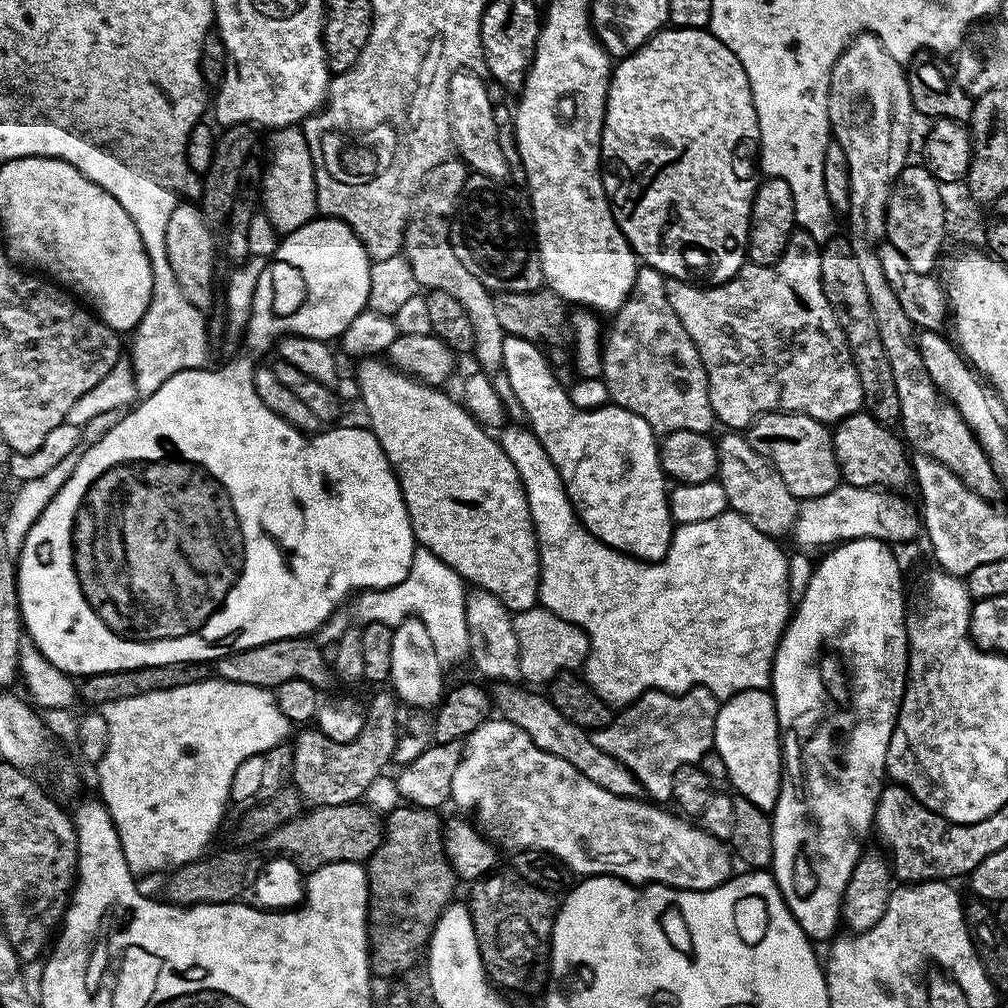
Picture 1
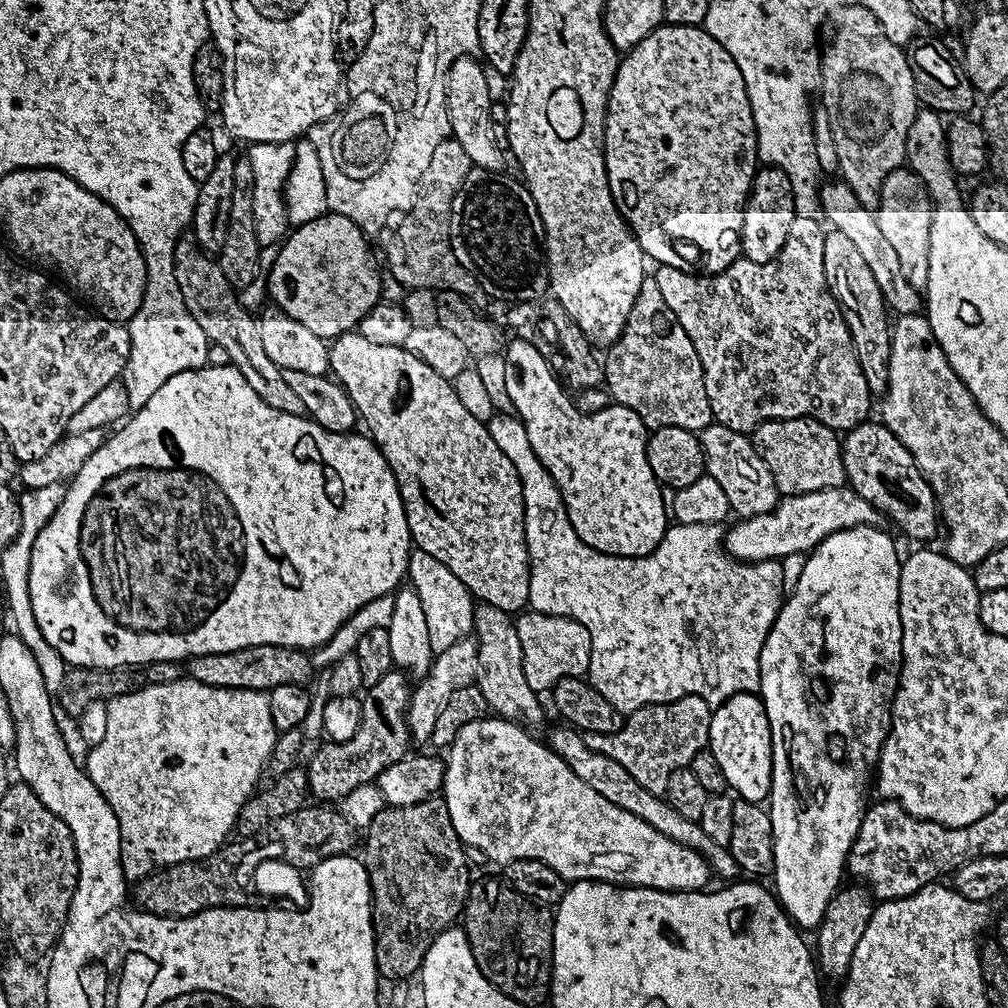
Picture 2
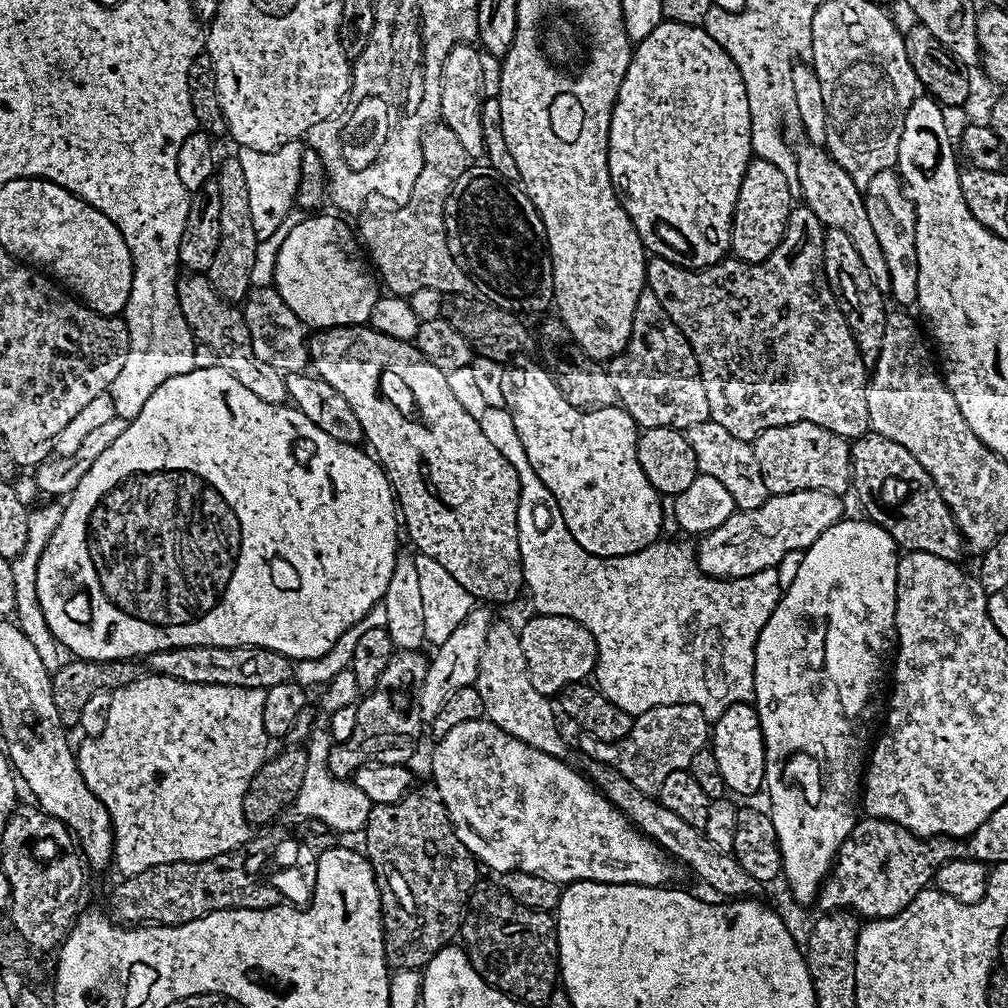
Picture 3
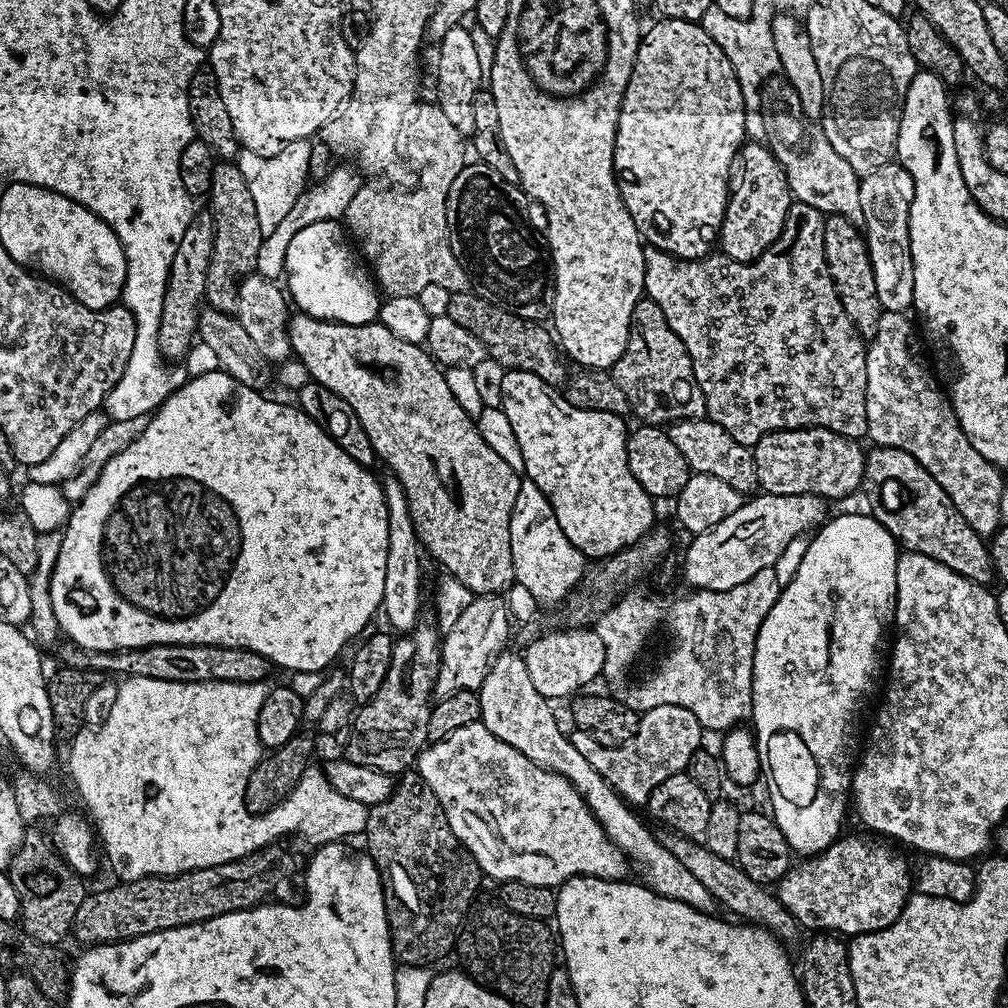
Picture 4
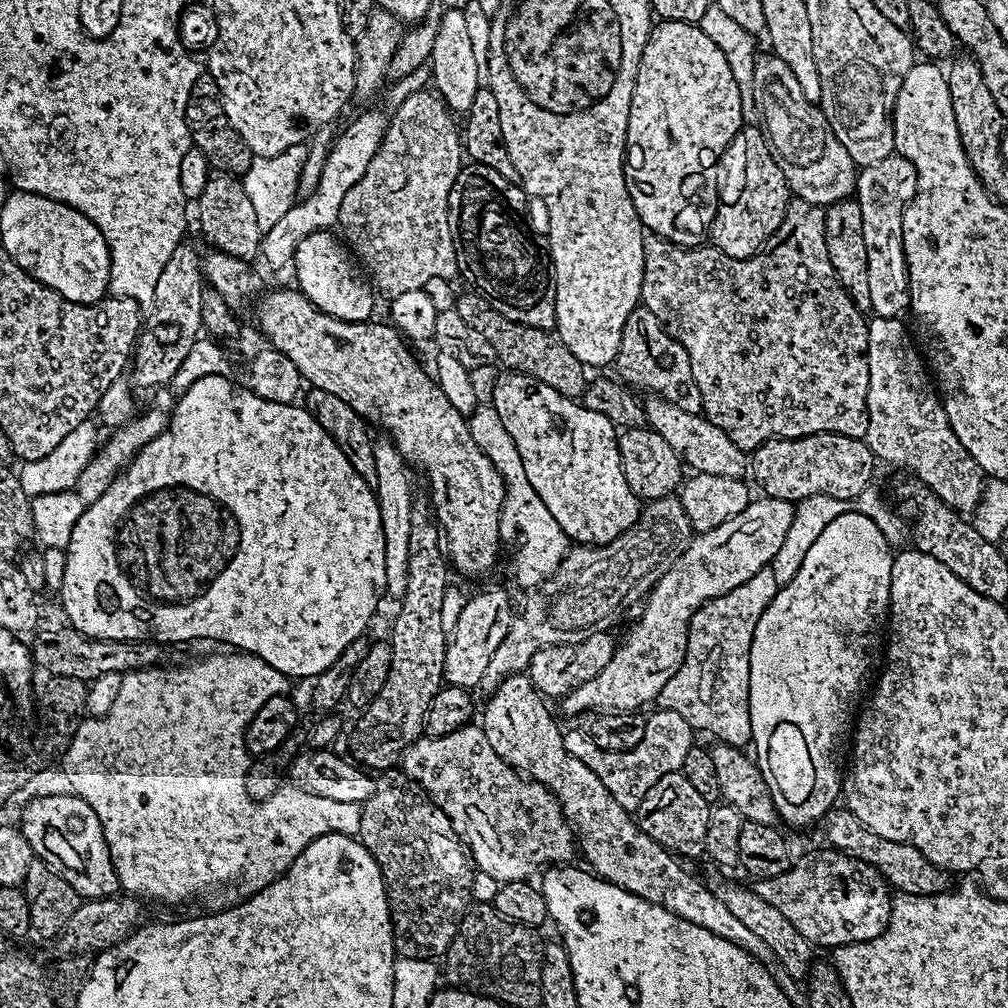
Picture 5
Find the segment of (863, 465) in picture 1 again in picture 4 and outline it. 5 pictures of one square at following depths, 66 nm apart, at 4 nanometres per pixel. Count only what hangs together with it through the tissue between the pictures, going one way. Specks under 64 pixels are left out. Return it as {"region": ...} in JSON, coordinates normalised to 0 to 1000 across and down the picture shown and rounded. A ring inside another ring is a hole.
{"region":[[[872,442],[864,446],[857,454],[855,488],[861,491],[863,510],[870,518],[900,547],[919,550],[968,579],[983,580],[986,568],[981,541],[950,510],[938,486],[899,446]]]}

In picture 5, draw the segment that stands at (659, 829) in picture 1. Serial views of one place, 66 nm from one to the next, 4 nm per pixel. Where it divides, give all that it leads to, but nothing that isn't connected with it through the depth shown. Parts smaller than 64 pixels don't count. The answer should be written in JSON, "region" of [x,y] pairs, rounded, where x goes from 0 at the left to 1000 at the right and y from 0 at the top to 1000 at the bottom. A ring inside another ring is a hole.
{"region":[[[476,720],[456,722],[453,726],[447,726],[441,730],[430,730],[428,732],[418,732],[414,734],[413,737],[405,741],[404,746],[402,746],[399,751],[399,766],[400,769],[406,770],[408,774],[415,775],[422,786],[425,787],[425,791],[439,804],[442,808],[442,812],[446,812],[446,815],[450,819],[453,829],[455,829],[457,834],[462,838],[471,860],[477,865],[486,867],[486,871],[497,875],[501,873],[524,873],[525,870],[527,870],[527,865],[530,864],[531,861],[537,860],[536,862],[539,862],[541,859],[560,859],[566,854],[563,852],[565,852],[570,845],[572,848],[572,830],[569,828],[567,818],[563,816],[559,804],[556,802],[556,797],[552,793],[551,787],[543,782],[542,779],[532,777],[529,773],[521,772],[516,766],[512,765],[507,759],[496,752],[494,748],[487,743],[486,737],[482,734],[482,728]]]}

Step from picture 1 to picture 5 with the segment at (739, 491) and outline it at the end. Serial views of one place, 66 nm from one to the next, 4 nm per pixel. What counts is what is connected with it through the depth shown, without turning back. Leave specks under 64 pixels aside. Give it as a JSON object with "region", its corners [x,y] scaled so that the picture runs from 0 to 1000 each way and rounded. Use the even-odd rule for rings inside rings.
{"region":[[[644,392],[642,396],[638,398],[642,424],[657,431],[657,435],[665,438],[665,443],[674,450],[676,457],[688,469],[712,470],[716,474],[728,474],[729,476],[743,471],[743,449],[728,438],[724,438],[722,432],[712,427],[708,419],[704,419],[694,409],[673,407],[673,403],[669,403],[663,397],[656,397],[653,393]]]}

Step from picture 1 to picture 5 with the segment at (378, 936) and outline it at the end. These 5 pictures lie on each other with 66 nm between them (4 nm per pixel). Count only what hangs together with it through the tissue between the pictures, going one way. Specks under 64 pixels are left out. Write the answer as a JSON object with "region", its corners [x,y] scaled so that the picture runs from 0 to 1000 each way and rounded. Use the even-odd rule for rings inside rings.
{"region":[[[377,768],[372,771],[373,786],[361,795],[355,832],[373,853],[385,884],[385,906],[389,908],[389,937],[394,949],[436,953],[443,945],[456,922],[456,912],[469,896],[470,854],[453,829],[446,812],[442,812],[418,778],[400,768]]]}

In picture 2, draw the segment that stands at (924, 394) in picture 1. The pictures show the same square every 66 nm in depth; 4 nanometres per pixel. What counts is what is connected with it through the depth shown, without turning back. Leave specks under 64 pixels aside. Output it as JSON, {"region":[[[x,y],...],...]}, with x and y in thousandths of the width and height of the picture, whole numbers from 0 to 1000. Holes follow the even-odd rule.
{"region":[[[847,2],[841,8],[832,9],[828,19],[829,33],[822,44],[820,41],[815,52],[812,91],[817,94],[815,110],[819,113],[823,133],[827,137],[827,149],[831,149],[832,174],[837,174],[834,175],[836,182],[843,185],[851,200],[865,208],[873,201],[875,181],[879,181],[882,173],[899,159],[899,137],[911,110],[907,73],[903,69],[901,52],[879,38],[867,14]]]}

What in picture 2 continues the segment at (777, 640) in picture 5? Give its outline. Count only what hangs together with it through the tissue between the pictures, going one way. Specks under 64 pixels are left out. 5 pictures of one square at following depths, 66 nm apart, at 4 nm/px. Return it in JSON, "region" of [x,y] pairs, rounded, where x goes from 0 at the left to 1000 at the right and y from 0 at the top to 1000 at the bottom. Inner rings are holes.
{"region":[[[858,522],[856,524],[840,524],[834,528],[823,530],[811,544],[801,549],[799,556],[802,557],[795,563],[790,561],[792,559],[791,553],[777,553],[778,586],[784,590],[774,600],[774,608],[770,611],[768,621],[756,641],[756,649],[754,650],[754,686],[752,689],[755,696],[758,697],[760,712],[764,712],[764,728],[766,729],[766,785],[761,803],[768,819],[768,859],[770,860],[768,888],[774,894],[775,901],[782,906],[787,917],[798,923],[813,921],[815,911],[819,907],[819,899],[823,899],[823,895],[835,880],[833,872],[839,869],[841,848],[845,842],[845,836],[849,833],[853,816],[859,805],[857,785],[863,782],[863,771],[866,769],[867,759],[872,755],[877,733],[881,731],[883,692],[889,689],[889,681],[893,677],[895,617],[891,605],[891,585],[893,584],[895,552],[894,549],[889,549],[888,538],[875,525],[876,523],[873,522]]]}

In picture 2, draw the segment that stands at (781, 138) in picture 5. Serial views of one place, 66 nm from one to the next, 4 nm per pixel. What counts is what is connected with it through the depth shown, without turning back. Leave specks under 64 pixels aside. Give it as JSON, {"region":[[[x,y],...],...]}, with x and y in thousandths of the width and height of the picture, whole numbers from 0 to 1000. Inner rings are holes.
{"region":[[[836,181],[820,183],[818,182],[812,190],[816,217],[818,219],[821,217],[825,226],[835,228],[835,232],[840,232],[846,238],[847,244],[854,250],[859,264],[863,264],[863,272],[867,272],[867,280],[871,280],[871,288],[875,288],[878,303],[889,313],[913,310],[915,306],[914,291],[905,286],[903,280],[899,280],[899,276],[891,264],[891,252],[887,252],[883,240],[879,240],[879,236],[875,236],[875,228],[871,228],[866,209],[851,200],[851,196],[843,188],[841,183]]]}

